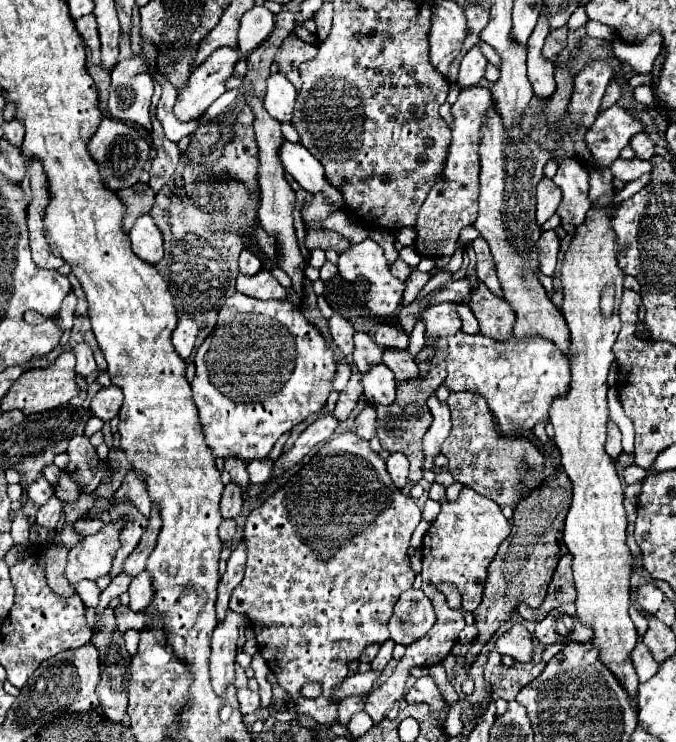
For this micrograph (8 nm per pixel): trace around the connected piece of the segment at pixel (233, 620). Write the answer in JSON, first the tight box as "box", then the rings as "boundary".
{"box":[210,609,246,695],"boundary":[[[228,609],[224,621],[220,621],[212,633],[210,675],[212,675],[212,689],[218,695],[224,695],[226,685],[234,681],[236,641],[238,641],[238,633],[240,633],[244,619],[246,617],[242,613]]]}

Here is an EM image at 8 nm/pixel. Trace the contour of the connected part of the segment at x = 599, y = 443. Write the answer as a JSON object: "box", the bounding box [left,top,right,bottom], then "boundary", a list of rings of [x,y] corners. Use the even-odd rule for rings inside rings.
{"box":[550,205,638,699],"boundary":[[[592,205],[592,211],[588,213],[588,219],[576,229],[576,235],[564,255],[564,265],[562,265],[562,287],[564,287],[564,303],[562,303],[562,315],[568,323],[570,329],[570,351],[568,351],[568,363],[570,363],[570,373],[572,381],[566,391],[566,395],[556,397],[550,405],[550,421],[556,431],[556,447],[562,453],[562,467],[568,473],[574,489],[574,499],[570,505],[570,511],[566,515],[566,527],[564,527],[564,543],[568,551],[574,555],[572,561],[572,571],[574,571],[574,583],[578,591],[576,599],[576,611],[582,623],[588,623],[594,629],[592,643],[600,647],[600,655],[608,667],[612,667],[614,675],[624,683],[626,691],[634,695],[636,699],[636,687],[638,687],[638,677],[630,661],[630,653],[636,647],[638,633],[636,627],[628,615],[630,607],[630,551],[626,547],[626,513],[624,513],[624,493],[622,493],[622,481],[618,477],[616,465],[612,457],[604,451],[604,441],[606,441],[606,423],[608,423],[608,409],[606,409],[606,393],[608,393],[608,371],[610,363],[614,361],[614,351],[612,345],[616,341],[616,335],[622,327],[622,321],[618,317],[618,305],[620,305],[620,295],[622,295],[622,281],[624,273],[620,271],[616,263],[616,245],[614,245],[614,231],[610,227],[610,217],[612,217],[614,205],[608,207],[608,211],[600,211],[600,207]],[[606,285],[614,285],[614,309],[604,313],[600,309],[602,293]]]}

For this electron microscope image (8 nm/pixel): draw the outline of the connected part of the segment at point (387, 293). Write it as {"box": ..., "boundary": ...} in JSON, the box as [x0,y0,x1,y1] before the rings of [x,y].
{"box":[338,239,404,317],"boundary":[[[364,239],[362,243],[356,243],[346,253],[342,253],[340,261],[338,261],[338,271],[346,281],[356,281],[358,277],[364,277],[364,279],[368,279],[368,283],[372,283],[370,293],[368,293],[368,309],[372,311],[374,317],[392,317],[396,313],[396,307],[402,301],[404,283],[396,281],[392,277],[388,265],[386,265],[384,251],[374,239]]]}

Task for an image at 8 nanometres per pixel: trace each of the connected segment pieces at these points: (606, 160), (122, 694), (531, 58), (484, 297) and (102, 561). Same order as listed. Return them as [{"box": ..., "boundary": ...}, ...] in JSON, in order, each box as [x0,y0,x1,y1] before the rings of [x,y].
[{"box":[584,105,642,167],"boundary":[[[612,105],[608,111],[596,115],[594,123],[586,129],[584,139],[594,155],[594,161],[600,167],[608,167],[618,159],[620,151],[628,145],[628,139],[642,129],[642,123],[634,115],[618,105]]]},{"box":[92,609,132,723],"boundary":[[[104,609],[102,619],[96,623],[94,631],[98,631],[98,635],[94,637],[92,645],[100,651],[100,669],[102,669],[102,681],[98,683],[98,699],[102,705],[104,715],[114,721],[120,723],[126,715],[126,707],[128,707],[128,683],[130,683],[130,663],[132,657],[128,655],[126,647],[124,647],[124,639],[120,635],[120,631],[116,631],[116,619],[114,619],[114,611],[112,609]]]},{"box":[528,7,556,101],"boundary":[[[546,7],[538,19],[534,33],[528,39],[528,79],[534,87],[534,95],[538,101],[544,101],[556,91],[554,81],[554,65],[542,57],[542,45],[548,35],[548,21],[546,21]]]},{"box":[468,283,514,339],"boundary":[[[478,283],[472,293],[468,305],[480,323],[480,331],[492,339],[510,339],[514,327],[514,311],[508,301],[488,291],[484,283]]]},{"box":[66,521,122,583],"boundary":[[[122,521],[106,523],[104,529],[92,537],[84,537],[84,541],[74,547],[68,555],[66,579],[70,583],[90,579],[96,581],[98,577],[110,575],[116,551],[120,549],[118,533],[122,529]]]}]

